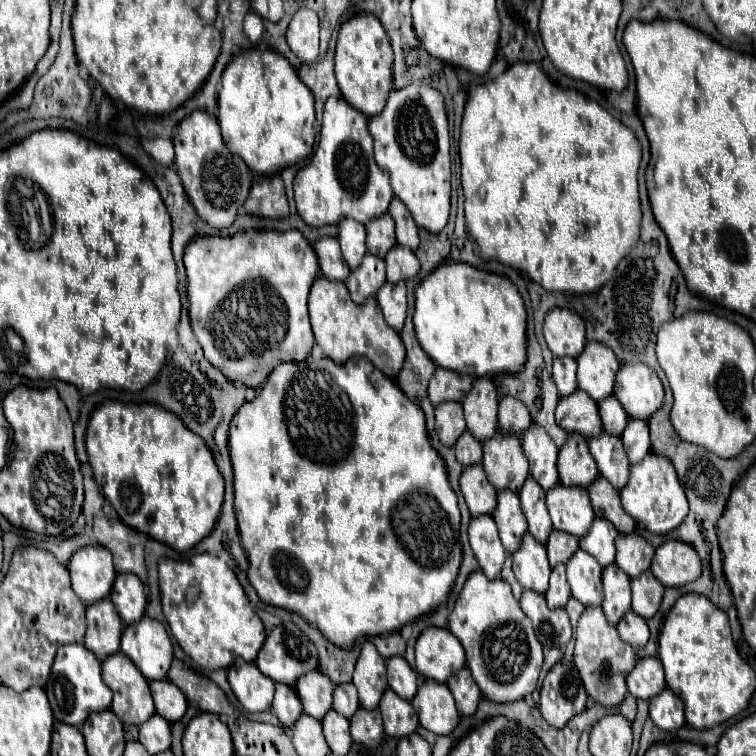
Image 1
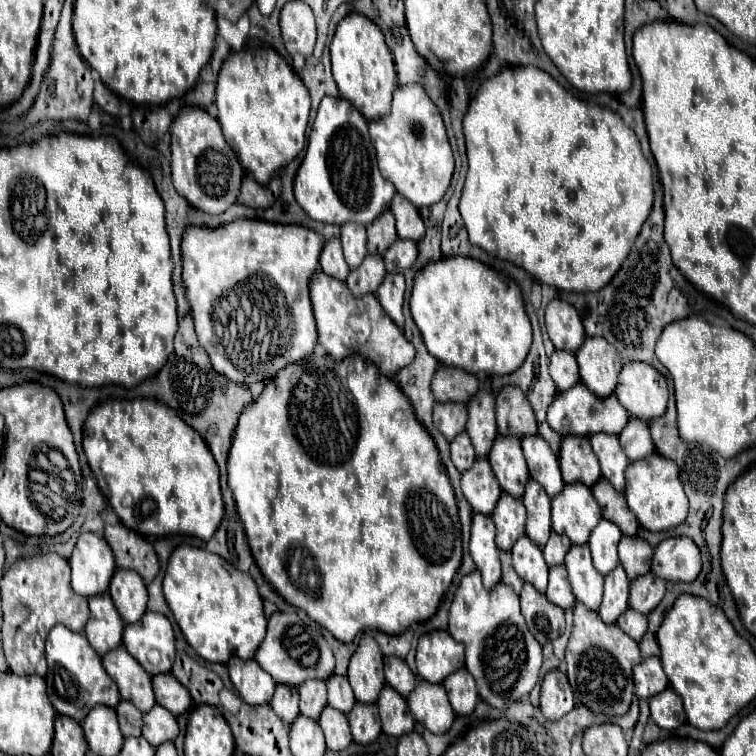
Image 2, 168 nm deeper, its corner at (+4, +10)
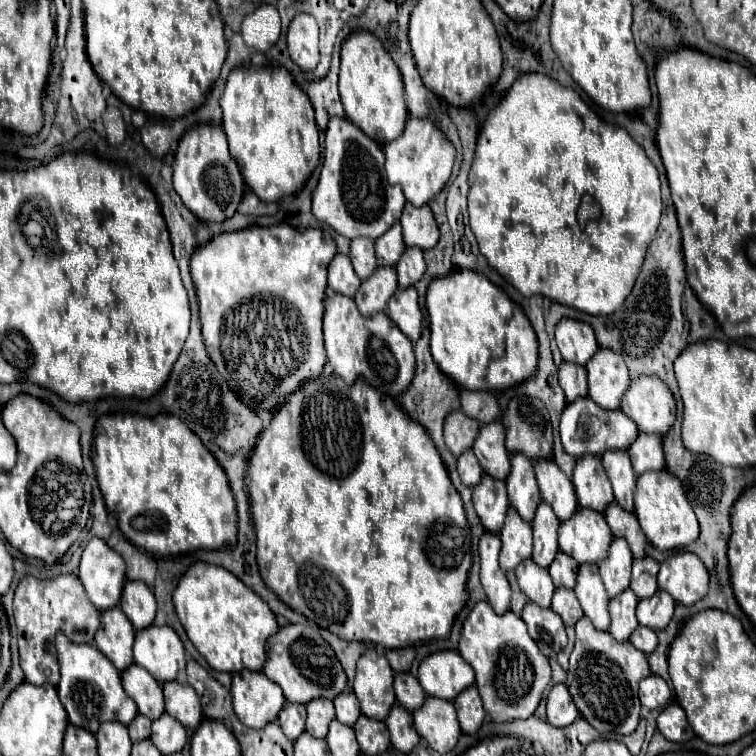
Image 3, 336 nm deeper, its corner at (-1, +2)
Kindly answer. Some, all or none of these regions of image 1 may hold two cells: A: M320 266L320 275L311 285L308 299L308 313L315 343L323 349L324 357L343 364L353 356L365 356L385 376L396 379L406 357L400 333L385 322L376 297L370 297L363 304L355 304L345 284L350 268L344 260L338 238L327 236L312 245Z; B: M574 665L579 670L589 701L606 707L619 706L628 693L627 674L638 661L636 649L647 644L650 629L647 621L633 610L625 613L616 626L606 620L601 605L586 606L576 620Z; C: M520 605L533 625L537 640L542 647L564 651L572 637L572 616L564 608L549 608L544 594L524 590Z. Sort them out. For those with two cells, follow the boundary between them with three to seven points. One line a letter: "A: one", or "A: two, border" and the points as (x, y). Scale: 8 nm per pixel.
A: two, border (321, 274), (329, 279), (339, 279), (344, 283)
B: two, border (616, 626), (615, 629), (618, 635), (635, 649)
C: one

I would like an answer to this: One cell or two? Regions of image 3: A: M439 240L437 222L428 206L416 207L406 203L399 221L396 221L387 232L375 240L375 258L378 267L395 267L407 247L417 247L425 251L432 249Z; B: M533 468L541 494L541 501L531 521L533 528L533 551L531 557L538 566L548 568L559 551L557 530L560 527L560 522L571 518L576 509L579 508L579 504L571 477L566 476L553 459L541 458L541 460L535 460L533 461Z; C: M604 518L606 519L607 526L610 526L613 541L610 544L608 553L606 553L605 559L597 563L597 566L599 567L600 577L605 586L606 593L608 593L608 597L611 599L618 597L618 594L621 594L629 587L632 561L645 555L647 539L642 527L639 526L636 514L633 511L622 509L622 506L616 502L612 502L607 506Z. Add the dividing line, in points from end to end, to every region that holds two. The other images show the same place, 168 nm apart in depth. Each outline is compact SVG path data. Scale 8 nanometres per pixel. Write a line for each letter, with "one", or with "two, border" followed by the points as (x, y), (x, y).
A: two, border (399, 221), (402, 239), (407, 246)
B: two, border (541, 501), (543, 500), (551, 508), (560, 521)
C: two, border (613, 537), (620, 537), (626, 543), (633, 558)

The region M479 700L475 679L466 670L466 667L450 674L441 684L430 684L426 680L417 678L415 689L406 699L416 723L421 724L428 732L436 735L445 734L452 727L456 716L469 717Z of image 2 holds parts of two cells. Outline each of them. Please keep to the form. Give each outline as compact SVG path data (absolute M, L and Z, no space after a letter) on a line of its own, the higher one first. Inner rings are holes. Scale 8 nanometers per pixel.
M463 667L442 683L456 716L469 717L480 700L473 675Z
M417 678L415 689L406 701L416 723L421 724L428 732L445 734L452 727L456 715L442 683L430 684Z

